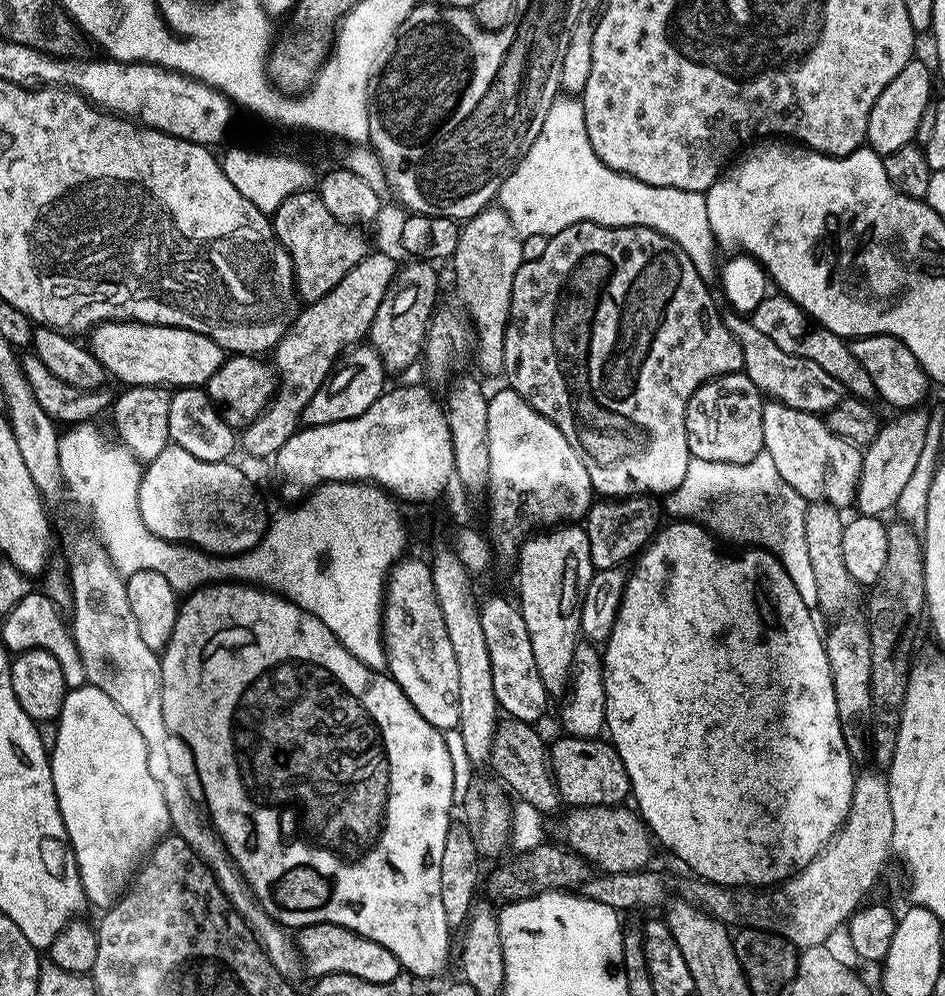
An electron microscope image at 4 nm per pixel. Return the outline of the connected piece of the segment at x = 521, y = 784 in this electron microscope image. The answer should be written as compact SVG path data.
M504 718L497 723L494 742L492 743L492 758L490 768L496 771L496 776L516 795L515 799L521 804L534 806L541 814L548 812L559 813L562 808L560 791L552 782L550 767L550 752L546 747L546 740L536 733L533 725Z

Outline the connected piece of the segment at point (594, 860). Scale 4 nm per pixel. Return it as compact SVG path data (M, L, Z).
M594 806L593 808L573 807L568 810L568 813L565 811L559 817L559 819L561 818L561 838L559 837L559 839L562 841L563 847L572 852L577 852L582 859L592 865L593 869L604 874L639 872L647 869L651 865L648 863L652 860L654 837L648 831L647 824L640 819L639 811L629 808L628 806L617 806L615 808Z

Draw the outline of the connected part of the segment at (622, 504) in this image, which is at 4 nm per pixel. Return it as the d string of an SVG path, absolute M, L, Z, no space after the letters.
M643 494L623 498L600 498L593 503L582 521L582 527L590 542L593 569L627 565L655 537L662 524L662 504L656 500L659 499L655 495Z

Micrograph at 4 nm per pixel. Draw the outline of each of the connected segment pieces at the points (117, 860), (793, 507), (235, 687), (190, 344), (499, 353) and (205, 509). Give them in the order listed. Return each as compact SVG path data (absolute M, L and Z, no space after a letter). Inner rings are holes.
M89 683L69 690L55 725L56 741L50 749L50 759L58 810L74 850L82 890L88 903L93 909L107 910L128 891L138 871L138 861L147 857L169 835L172 826L170 810L166 810L162 790L146 766L146 742L142 742L142 734L138 734L134 722L130 722L130 718L126 718L126 714L110 702L109 696L102 694L102 690Z
M759 452L753 460L741 464L710 462L694 458L690 466L686 466L686 478L682 478L682 484L673 492L667 493L666 512L667 515L668 512L672 515L669 517L702 524L717 537L725 541L733 540L733 545L755 546L764 549L765 552L771 552L782 562L786 574L790 574L790 582L794 582L802 602L806 602L808 608L816 608L818 586L806 546L806 501L798 494L798 490L794 490L794 486L790 486L790 482L782 479L782 474L778 474L768 452Z
M217 582L197 588L195 592L183 597L176 614L174 632L170 634L168 645L160 656L160 669L162 670L162 714L166 718L166 726L179 743L181 740L192 751L192 760L196 763L196 772L200 775L201 786L204 787L202 800L208 809L212 827L220 835L220 841L228 851L228 857L235 862L237 870L244 875L244 881L247 882L248 889L256 897L256 903L259 904L260 909L271 920L276 921L277 924L283 924L289 930L299 930L308 924L337 924L346 930L354 930L358 934L362 934L362 938L370 938L370 942L378 942L382 946L386 946L386 950L390 950L390 954L394 954L394 958L398 958L401 969L407 975L413 978L421 976L424 980L438 975L448 964L448 935L450 935L446 922L446 910L442 910L442 849L446 846L448 825L453 819L452 794L458 781L451 765L450 751L447 750L447 744L444 741L445 733L441 729L430 726L430 722L426 722L426 718L422 718L422 714L418 714L418 710L414 710L410 698L406 698L406 694L398 686L398 682L394 682L387 671L371 668L358 658L354 658L354 654L350 654L350 650L346 650L346 646L342 646L339 638L321 620L314 618L309 612L304 612L298 605L293 604L291 600L284 599L275 591L243 582Z
M109 320L96 325L90 333L90 347L94 358L102 362L102 366L114 381L121 380L121 385L138 388L159 388L161 386L175 390L177 388L194 388L207 385L210 377L222 366L226 359L224 349L218 346L206 334L198 334L194 330L175 328L165 324L140 324L137 320Z
M489 206L460 224L458 246L450 257L450 265L456 271L456 288L460 291L459 303L466 309L474 329L474 360L476 356L477 366L492 376L499 377L504 370L504 335L510 318L514 274L525 261L523 245L504 209Z
M169 443L161 459L153 461L154 470L145 469L141 473L138 506L147 529L163 540L190 543L192 547L212 555L239 555L252 549L264 536L270 518L255 484L242 469L232 463L228 460L204 462L177 444Z

